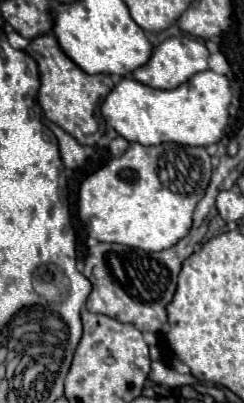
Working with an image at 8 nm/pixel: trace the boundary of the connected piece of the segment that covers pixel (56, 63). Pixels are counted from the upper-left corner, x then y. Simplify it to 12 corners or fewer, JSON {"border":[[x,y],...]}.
{"border":[[45,34],[25,50],[39,64],[49,122],[93,146],[97,108],[113,90]]}

